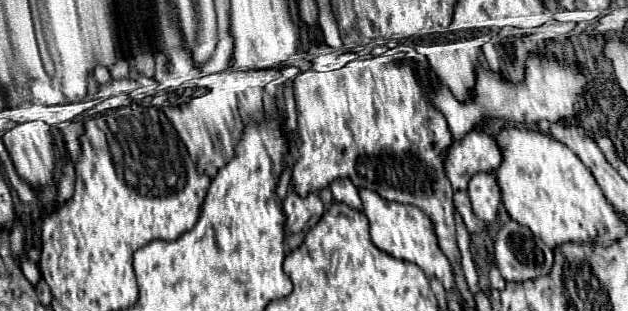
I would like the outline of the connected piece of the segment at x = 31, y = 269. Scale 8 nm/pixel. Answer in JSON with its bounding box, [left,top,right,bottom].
[19,258,41,284]

